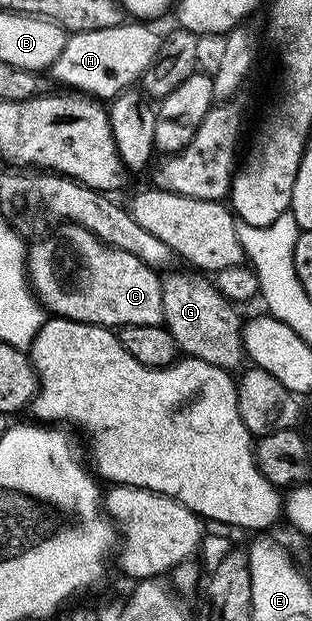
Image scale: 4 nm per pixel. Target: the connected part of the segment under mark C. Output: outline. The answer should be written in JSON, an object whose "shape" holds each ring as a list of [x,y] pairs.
{"shape":[[[62,223],[55,229],[58,230],[54,237],[46,237],[35,245],[31,244],[26,255],[29,286],[44,310],[56,317],[67,317],[69,321],[83,321],[103,327],[163,324],[162,282],[155,270],[150,269],[136,255],[104,243],[83,225]]]}

